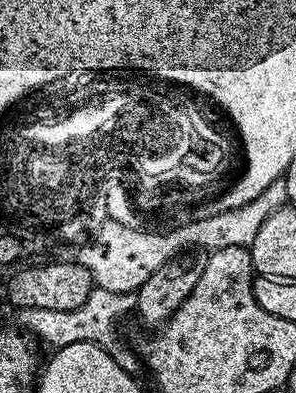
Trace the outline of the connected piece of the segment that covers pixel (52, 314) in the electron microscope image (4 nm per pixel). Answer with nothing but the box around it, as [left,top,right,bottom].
[17,287,144,377]

